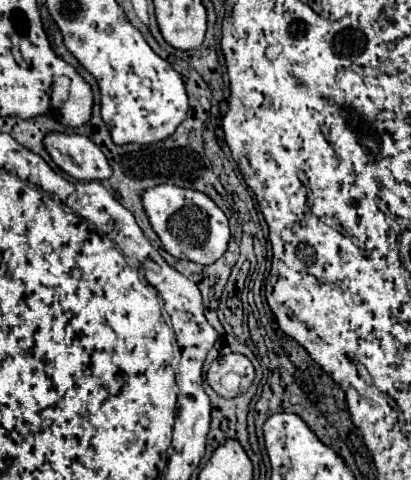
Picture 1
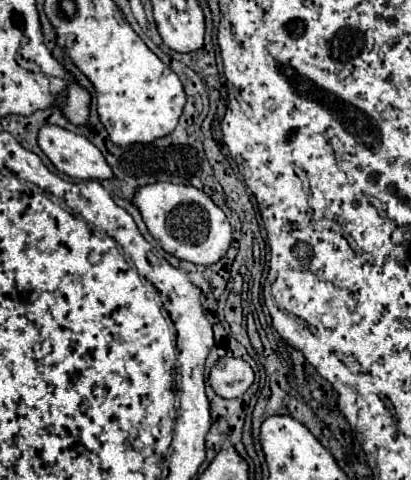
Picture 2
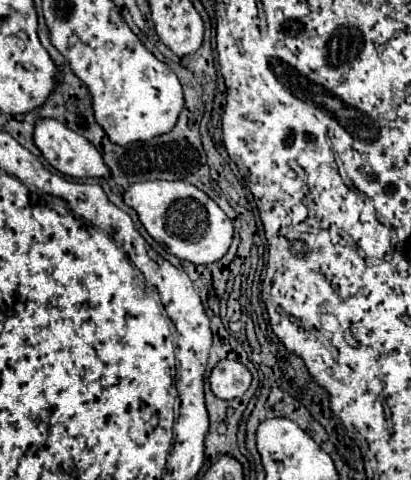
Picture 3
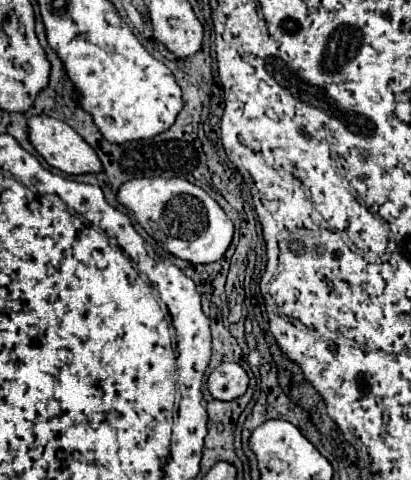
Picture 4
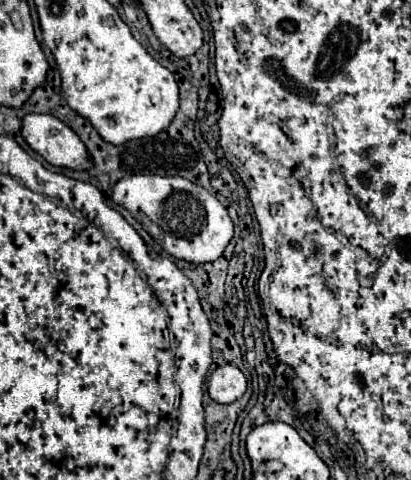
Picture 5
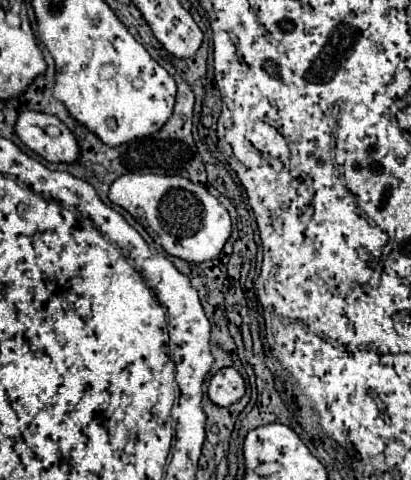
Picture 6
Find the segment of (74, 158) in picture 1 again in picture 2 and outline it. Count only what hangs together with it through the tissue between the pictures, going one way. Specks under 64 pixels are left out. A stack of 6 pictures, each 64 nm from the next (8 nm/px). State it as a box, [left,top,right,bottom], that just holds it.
[38,126,112,180]

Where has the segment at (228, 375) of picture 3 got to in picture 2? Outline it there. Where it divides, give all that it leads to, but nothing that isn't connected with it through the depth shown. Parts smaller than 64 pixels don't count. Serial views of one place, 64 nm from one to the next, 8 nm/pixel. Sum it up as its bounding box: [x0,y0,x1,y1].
[208,358,254,398]

